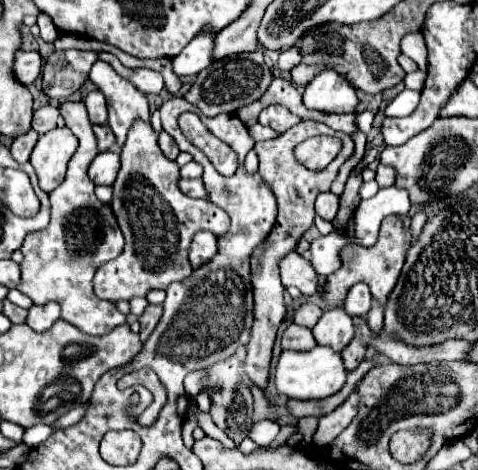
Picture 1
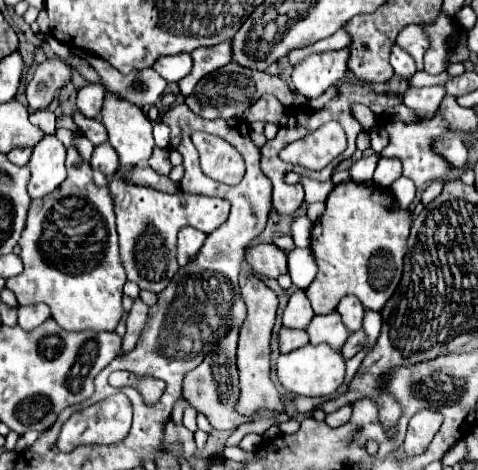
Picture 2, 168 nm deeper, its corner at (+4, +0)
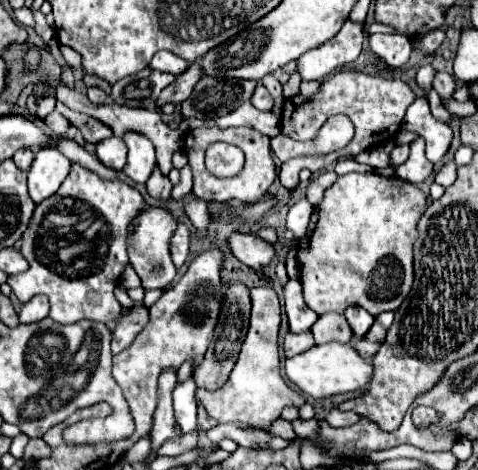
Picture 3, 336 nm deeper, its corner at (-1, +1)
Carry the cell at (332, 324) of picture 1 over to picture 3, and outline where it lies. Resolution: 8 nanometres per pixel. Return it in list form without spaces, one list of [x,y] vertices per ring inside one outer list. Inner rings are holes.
[[[338,313],[320,315],[310,331],[312,331],[318,345],[330,343],[330,341],[336,341],[336,343],[350,343],[352,341],[352,329],[350,329],[346,317],[338,315]]]

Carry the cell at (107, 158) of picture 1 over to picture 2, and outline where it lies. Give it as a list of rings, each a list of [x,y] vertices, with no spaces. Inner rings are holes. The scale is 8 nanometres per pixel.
[[[103,142],[93,150],[91,166],[95,170],[101,170],[103,174],[115,174],[119,170],[119,156],[109,142]]]

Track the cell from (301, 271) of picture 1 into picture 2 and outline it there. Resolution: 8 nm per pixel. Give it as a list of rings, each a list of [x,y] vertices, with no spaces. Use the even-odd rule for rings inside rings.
[[[255,244],[245,250],[245,260],[249,266],[269,278],[279,278],[285,274],[285,252],[279,250],[275,244]]]

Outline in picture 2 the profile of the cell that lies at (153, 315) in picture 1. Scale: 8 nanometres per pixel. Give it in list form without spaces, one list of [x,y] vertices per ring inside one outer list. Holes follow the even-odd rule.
[[[139,298],[133,302],[133,308],[129,310],[127,322],[125,322],[127,332],[125,332],[123,342],[121,342],[121,352],[133,350],[133,346],[135,346],[135,342],[137,342],[137,338],[139,338],[143,326],[145,326],[145,322],[147,322],[147,310],[149,310],[149,306],[143,304]]]

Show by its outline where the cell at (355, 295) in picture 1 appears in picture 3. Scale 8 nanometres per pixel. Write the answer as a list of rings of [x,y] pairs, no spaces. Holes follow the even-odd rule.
[[[350,305],[350,309],[346,309],[344,315],[346,315],[356,339],[364,337],[368,333],[368,329],[372,327],[372,323],[374,323],[374,317],[370,313],[366,313],[366,309],[356,307],[356,305]]]

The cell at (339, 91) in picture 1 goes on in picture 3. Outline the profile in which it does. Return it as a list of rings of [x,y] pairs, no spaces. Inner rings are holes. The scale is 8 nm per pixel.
[[[346,21],[336,37],[304,53],[296,61],[296,71],[304,81],[322,81],[334,69],[356,61],[362,51],[362,41],[364,41],[364,27]]]

